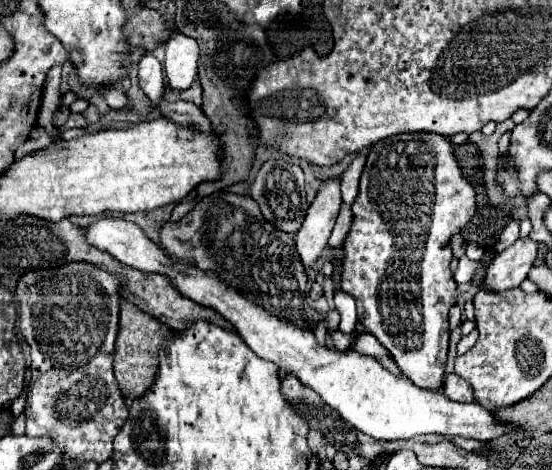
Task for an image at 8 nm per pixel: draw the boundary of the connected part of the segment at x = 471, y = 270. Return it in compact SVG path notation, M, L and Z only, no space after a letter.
M462 256L462 258L458 260L458 270L456 270L456 274L454 274L454 280L456 280L458 284L470 282L470 280L476 276L476 272L482 270L482 268L484 268L484 260L472 262L472 260L468 260L466 256Z

